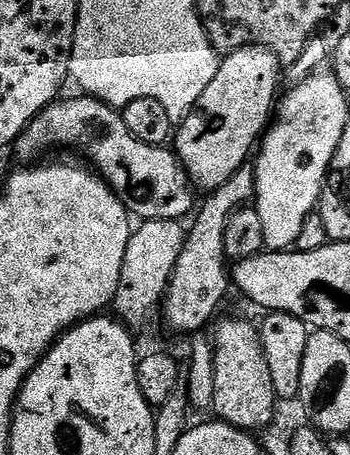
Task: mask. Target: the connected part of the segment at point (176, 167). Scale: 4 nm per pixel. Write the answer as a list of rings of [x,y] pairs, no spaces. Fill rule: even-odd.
[[[77,95],[78,97],[70,97],[65,99],[59,99],[50,105],[44,111],[40,111],[36,116],[30,120],[25,131],[20,134],[16,142],[16,150],[18,149],[19,162],[22,163],[38,163],[43,160],[42,157],[45,153],[50,153],[53,149],[79,149],[84,156],[87,157],[89,164],[93,166],[99,177],[110,186],[110,189],[117,195],[120,200],[124,203],[124,207],[131,215],[135,218],[141,219],[143,222],[152,220],[172,220],[181,222],[183,219],[189,218],[191,214],[195,212],[196,201],[194,205],[194,193],[196,194],[195,186],[192,184],[189,175],[186,174],[186,168],[182,166],[182,162],[178,160],[177,153],[174,152],[173,148],[163,147],[161,145],[149,145],[148,143],[140,143],[140,139],[136,139],[136,135],[132,135],[132,131],[128,131],[128,127],[124,127],[124,119],[122,118],[121,112],[115,109],[113,105],[108,105],[104,101],[98,100],[97,97],[91,97],[89,95]]]

